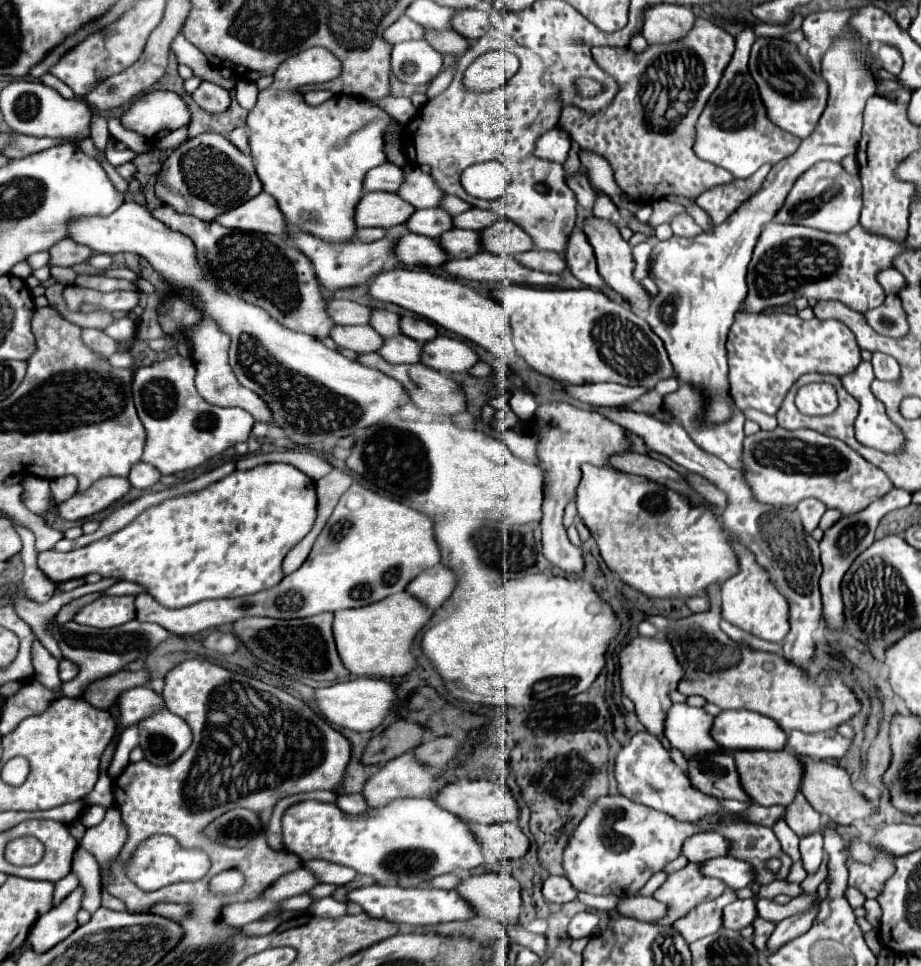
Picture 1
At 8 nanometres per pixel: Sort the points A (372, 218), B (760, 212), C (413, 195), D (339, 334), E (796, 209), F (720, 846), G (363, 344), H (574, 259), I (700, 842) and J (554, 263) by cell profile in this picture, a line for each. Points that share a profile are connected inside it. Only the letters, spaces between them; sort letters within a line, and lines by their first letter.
A
B
C
D G
E
F I
H
J

